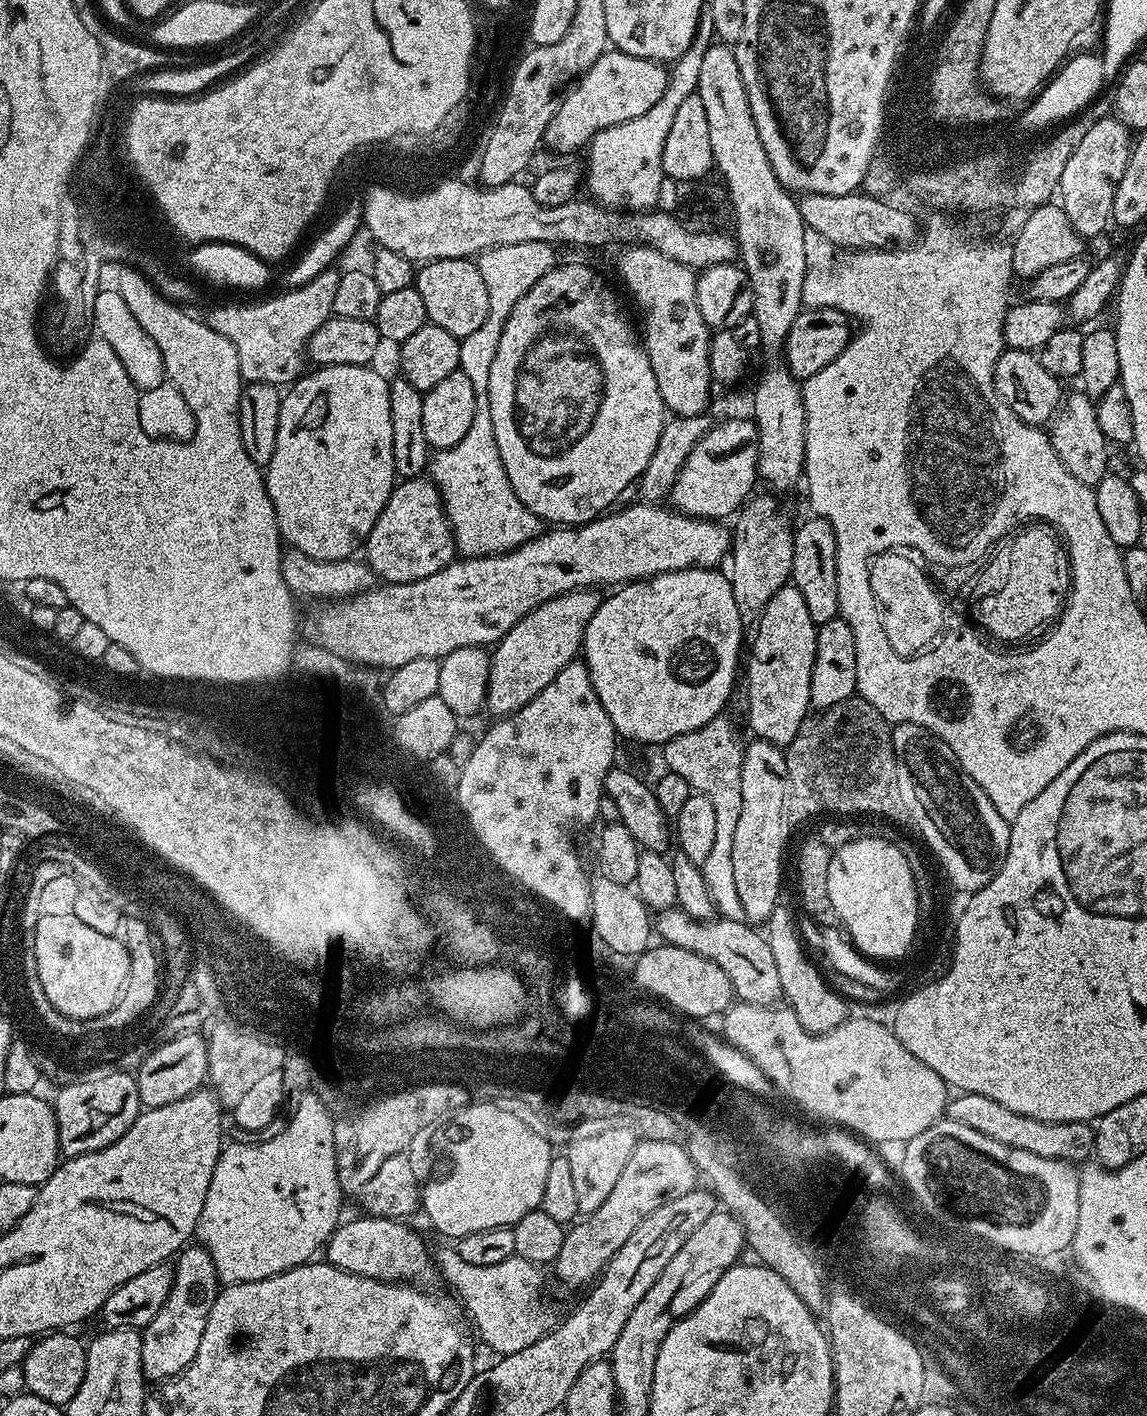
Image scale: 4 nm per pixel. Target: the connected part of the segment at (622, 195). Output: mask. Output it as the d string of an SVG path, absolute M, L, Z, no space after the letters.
M706 14L701 15L692 45L675 61L671 69L666 94L662 94L662 98L654 102L646 114L610 126L590 141L586 148L586 192L588 188L587 195L591 199L621 210L652 210L657 207L660 188L666 181L662 166L666 134L670 134L670 126L674 126L674 114L678 114L678 106L682 106L686 98L696 95L698 74L702 71L702 54L706 54L715 35L714 21Z

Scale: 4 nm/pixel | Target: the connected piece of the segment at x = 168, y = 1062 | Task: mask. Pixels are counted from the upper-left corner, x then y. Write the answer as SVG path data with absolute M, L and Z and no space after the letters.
M199 1031L158 1044L156 1049L152 1048L147 1053L140 1068L134 1073L138 1098L144 1108L170 1106L170 1102L178 1102L201 1091L208 1080L208 1041Z

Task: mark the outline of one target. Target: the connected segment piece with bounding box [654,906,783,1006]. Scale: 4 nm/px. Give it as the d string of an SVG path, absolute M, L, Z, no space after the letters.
M673 906L655 917L654 932L657 937L661 936L659 939L663 943L690 950L720 966L730 979L733 993L739 1001L770 1006L781 999L783 992L774 954L770 951L767 937L753 925L724 917L698 921Z

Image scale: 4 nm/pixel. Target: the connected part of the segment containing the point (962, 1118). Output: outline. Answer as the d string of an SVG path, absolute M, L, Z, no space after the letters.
M973 1092L953 1095L948 1101L946 1116L954 1122L962 1122L962 1126L970 1126L970 1130L978 1130L978 1134L986 1134L986 1138L994 1138L994 1142L1002 1142L1018 1150L1030 1150L1030 1154L1038 1154L1042 1158L1084 1162L1093 1155L1096 1147L1096 1130L1091 1123L1042 1122L1038 1118L1026 1118L1026 1114L1006 1110L1006 1106L1002 1106L1002 1102L994 1102L994 1098Z

